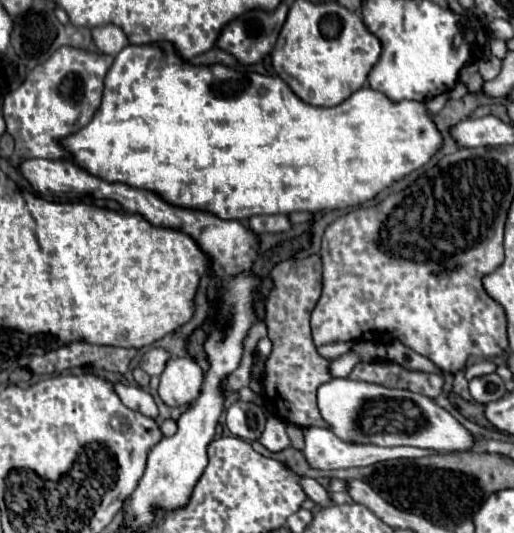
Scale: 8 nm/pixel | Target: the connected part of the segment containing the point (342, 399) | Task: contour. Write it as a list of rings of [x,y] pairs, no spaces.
[[[333,379],[327,385],[321,385],[317,391],[317,403],[323,419],[331,425],[331,431],[341,437],[343,441],[351,443],[373,443],[381,447],[419,447],[419,449],[433,449],[435,453],[449,453],[449,451],[471,451],[475,447],[475,437],[443,407],[439,407],[433,399],[423,397],[419,393],[403,391],[403,389],[387,389],[375,383],[351,381],[351,379]]]

